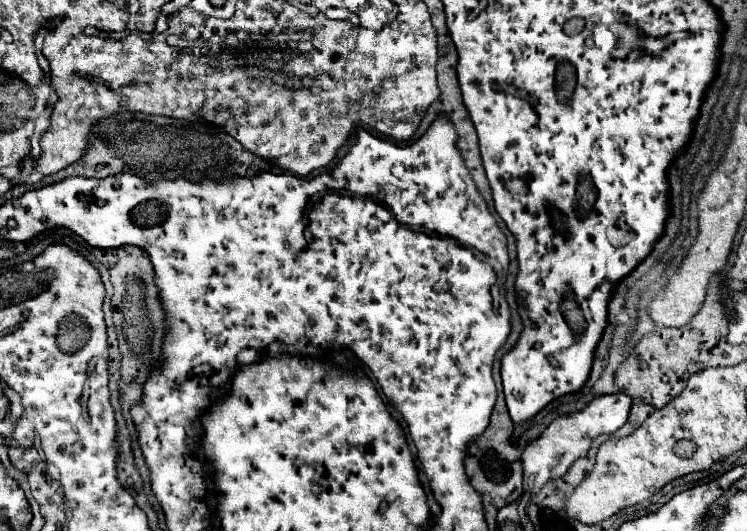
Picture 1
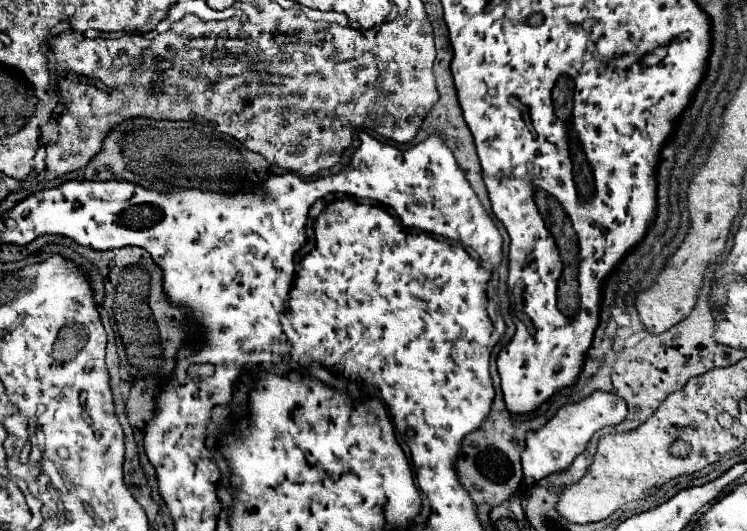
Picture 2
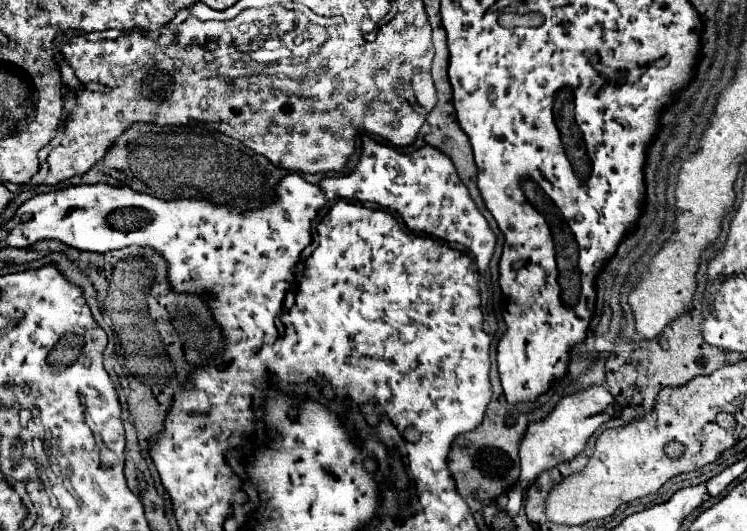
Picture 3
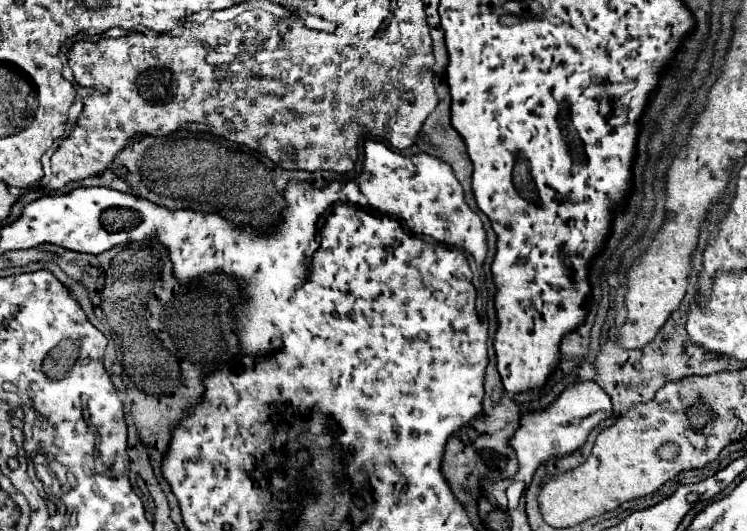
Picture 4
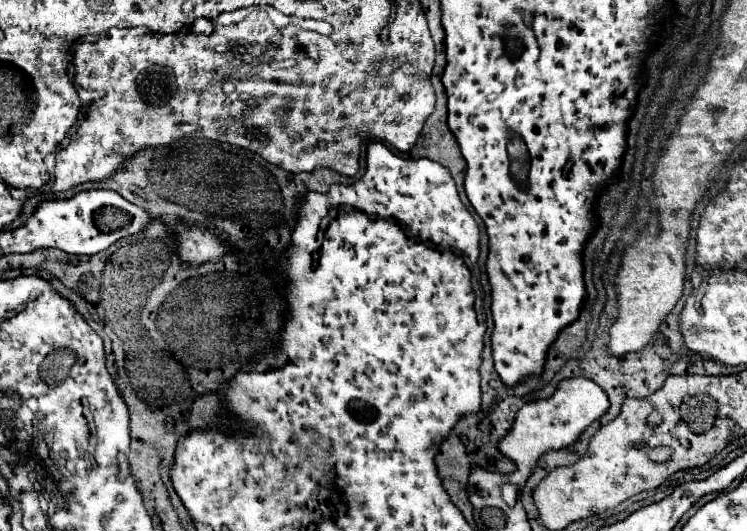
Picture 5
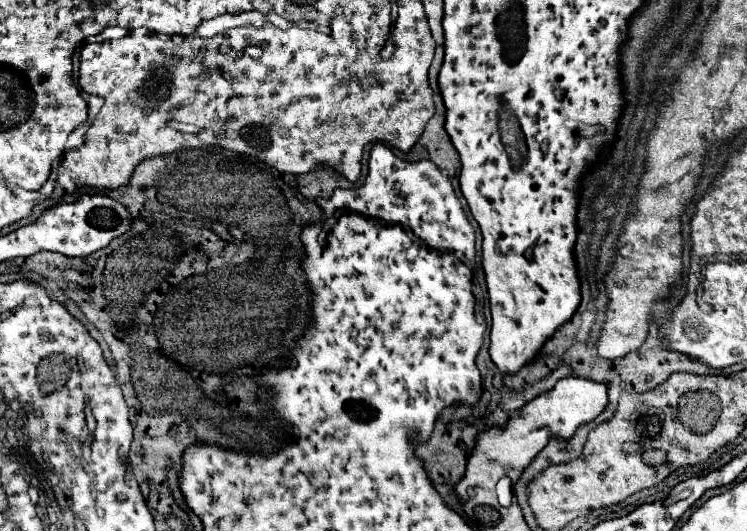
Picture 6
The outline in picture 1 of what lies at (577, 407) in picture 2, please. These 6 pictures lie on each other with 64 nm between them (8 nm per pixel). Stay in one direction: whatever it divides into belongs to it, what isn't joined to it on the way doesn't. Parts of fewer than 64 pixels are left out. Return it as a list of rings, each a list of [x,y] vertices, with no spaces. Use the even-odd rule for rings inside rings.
[[[606,394],[594,398],[584,410],[554,420],[534,442],[530,442],[522,454],[524,458],[524,484],[526,490],[536,494],[548,480],[558,480],[568,472],[568,468],[588,452],[592,440],[600,434],[614,434],[620,426],[626,424],[632,408],[632,398],[618,394]]]

